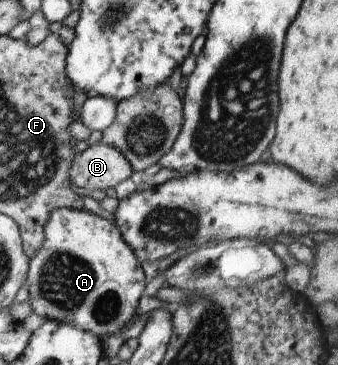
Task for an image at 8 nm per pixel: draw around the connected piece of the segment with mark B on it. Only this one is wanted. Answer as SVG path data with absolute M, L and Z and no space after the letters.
M98 142L77 153L68 166L70 183L82 189L106 190L132 175L126 158L109 145Z

